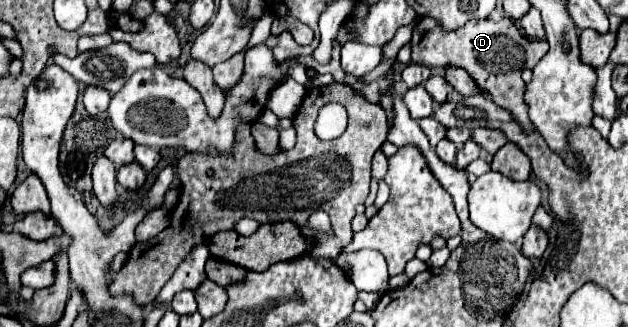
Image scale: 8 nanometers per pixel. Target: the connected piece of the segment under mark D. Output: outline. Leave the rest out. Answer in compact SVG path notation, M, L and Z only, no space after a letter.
M422 17L414 25L410 45L412 45L414 63L436 67L436 69L446 69L446 67L466 69L468 75L480 85L480 89L492 95L496 105L510 111L510 115L524 129L526 135L536 131L534 123L528 117L528 105L524 101L526 83L522 81L522 71L534 69L536 63L546 55L548 43L544 39L536 41L536 39L524 37L510 17L504 17L500 21L472 19L464 27L448 35L440 31L440 25L434 19Z

